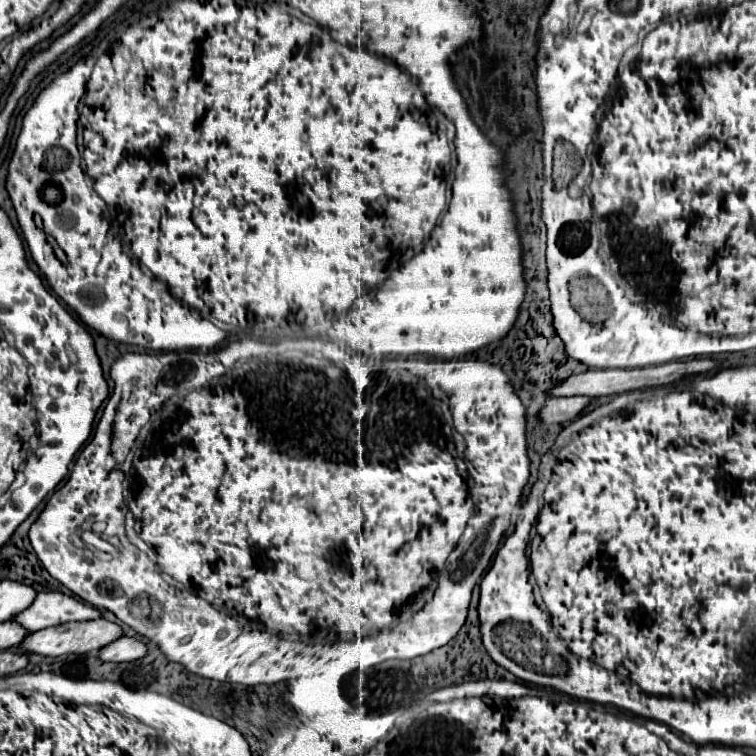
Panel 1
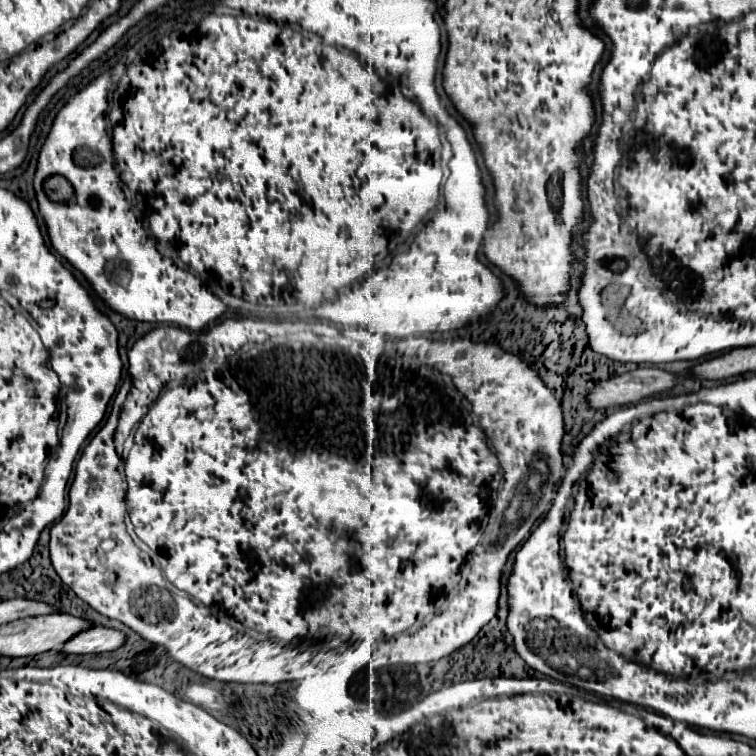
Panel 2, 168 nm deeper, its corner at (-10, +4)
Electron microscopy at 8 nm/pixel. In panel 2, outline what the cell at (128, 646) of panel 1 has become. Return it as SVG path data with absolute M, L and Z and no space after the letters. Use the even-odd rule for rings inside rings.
M90 627L84 629L82 633L76 633L70 637L70 641L64 643L60 653L76 653L76 655L86 655L86 653L106 653L114 651L124 643L124 635L116 629L106 629L106 627Z

